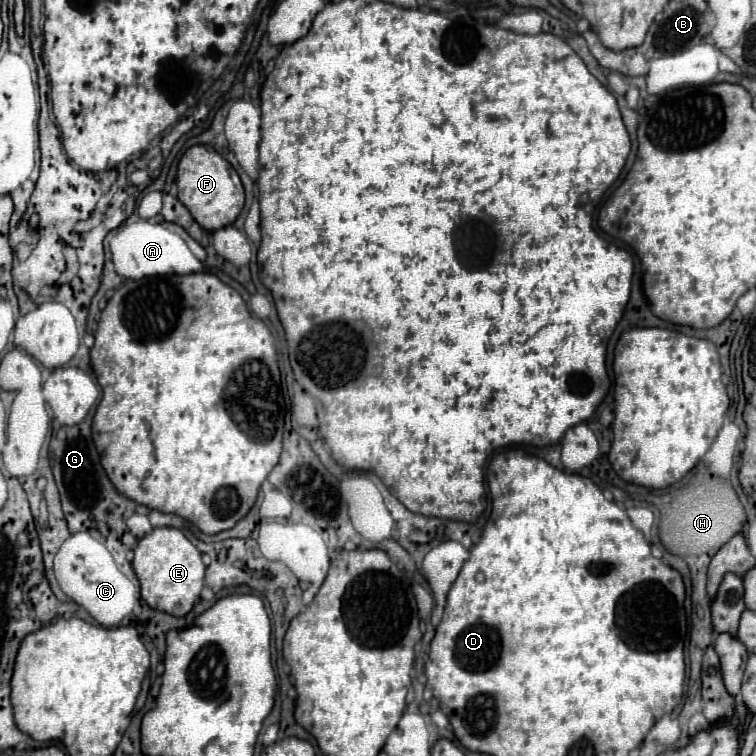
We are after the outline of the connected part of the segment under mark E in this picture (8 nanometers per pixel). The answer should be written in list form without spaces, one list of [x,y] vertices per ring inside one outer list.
[[[154,528],[150,534],[138,540],[132,566],[140,580],[142,600],[150,608],[172,616],[186,616],[200,600],[206,566],[200,550],[178,528]]]

